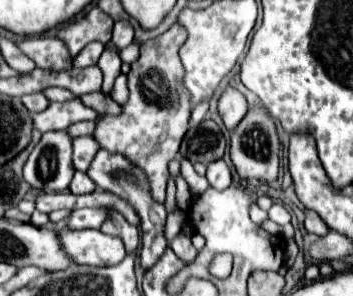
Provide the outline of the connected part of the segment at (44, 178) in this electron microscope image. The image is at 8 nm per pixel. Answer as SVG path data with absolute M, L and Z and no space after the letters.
M67 130L45 132L23 168L25 180L41 192L67 190L75 174L71 154L73 138Z

